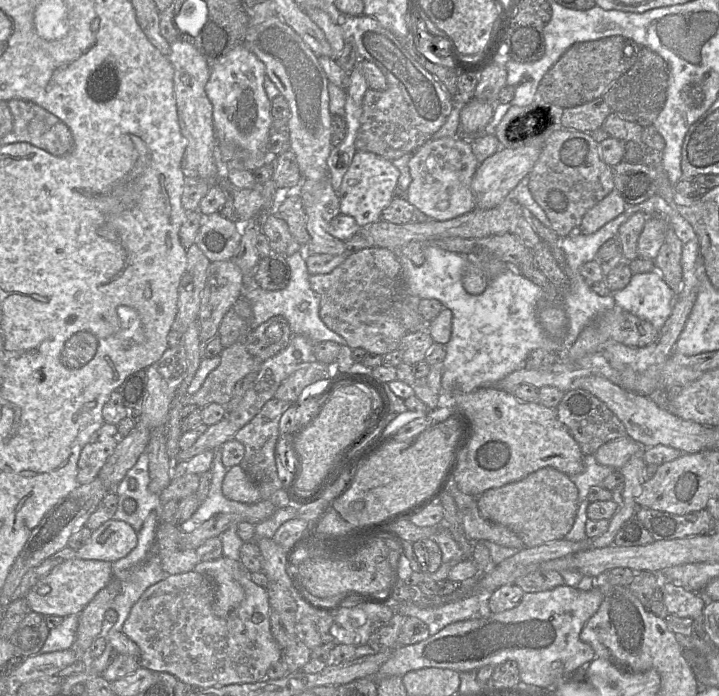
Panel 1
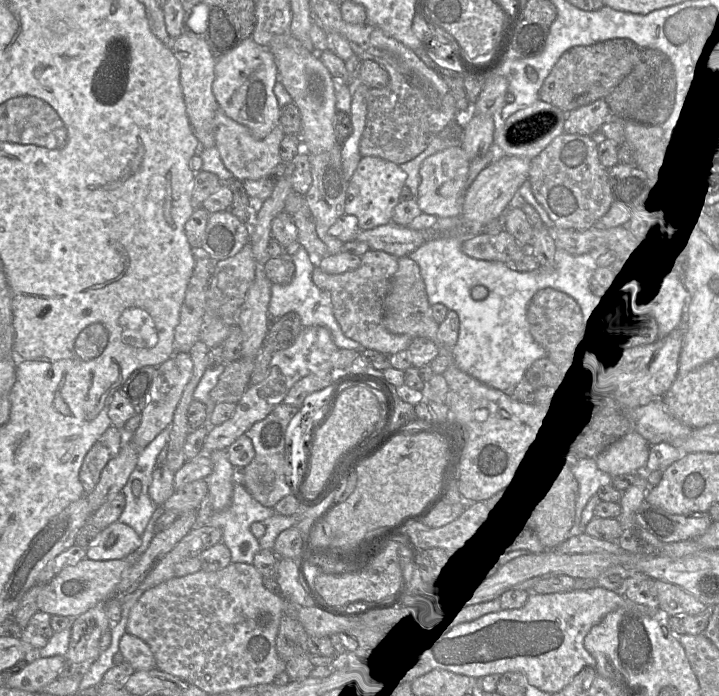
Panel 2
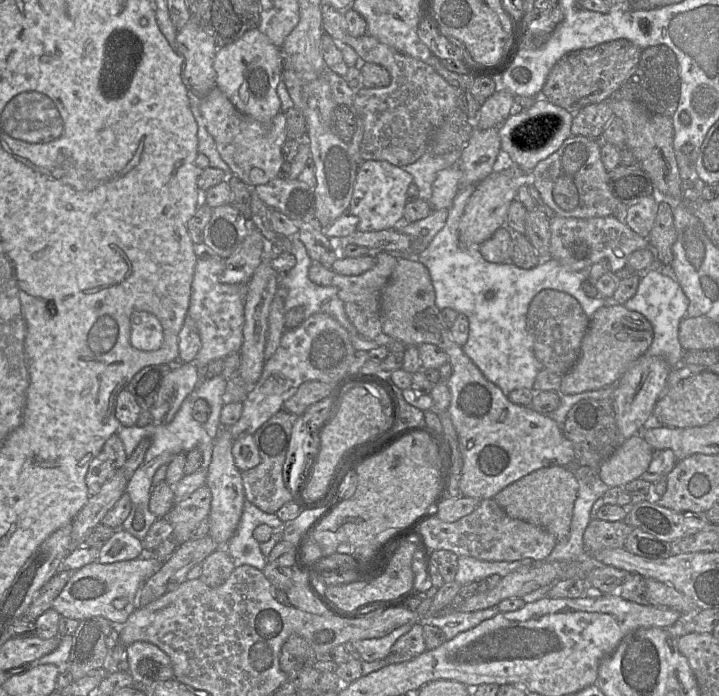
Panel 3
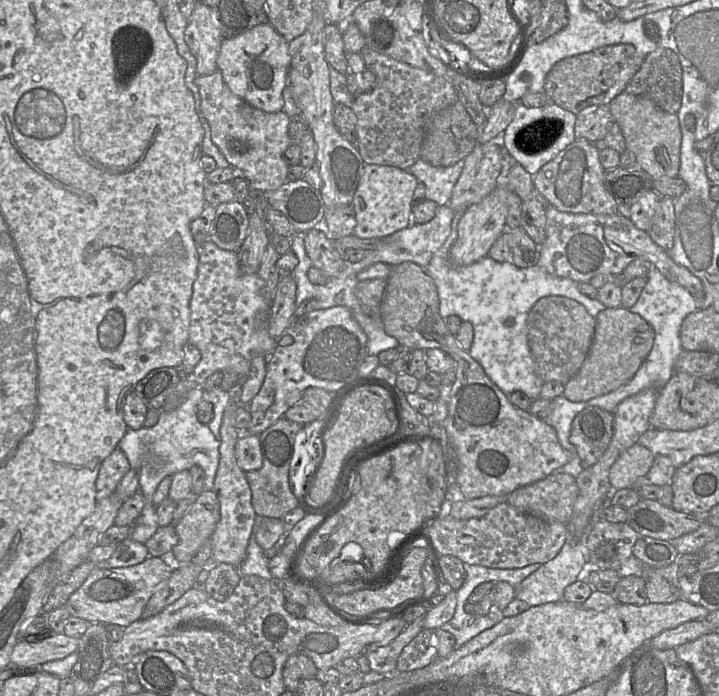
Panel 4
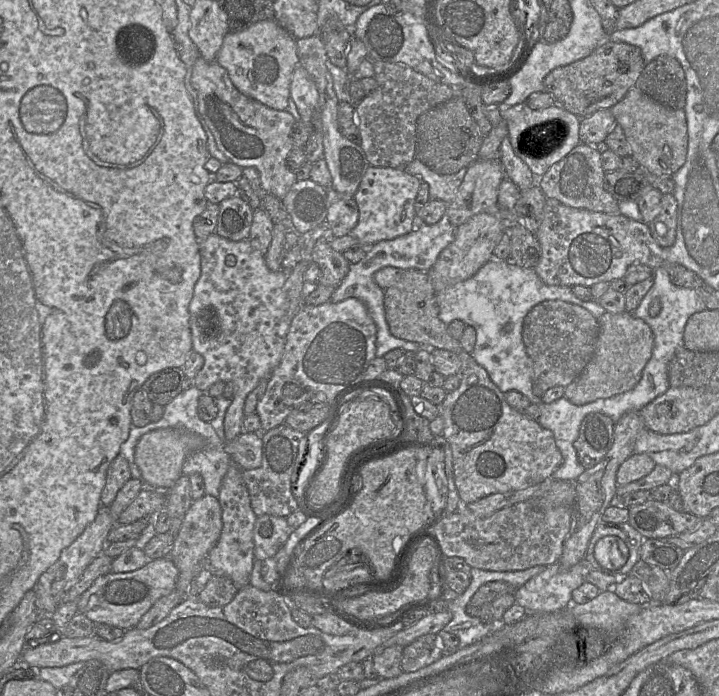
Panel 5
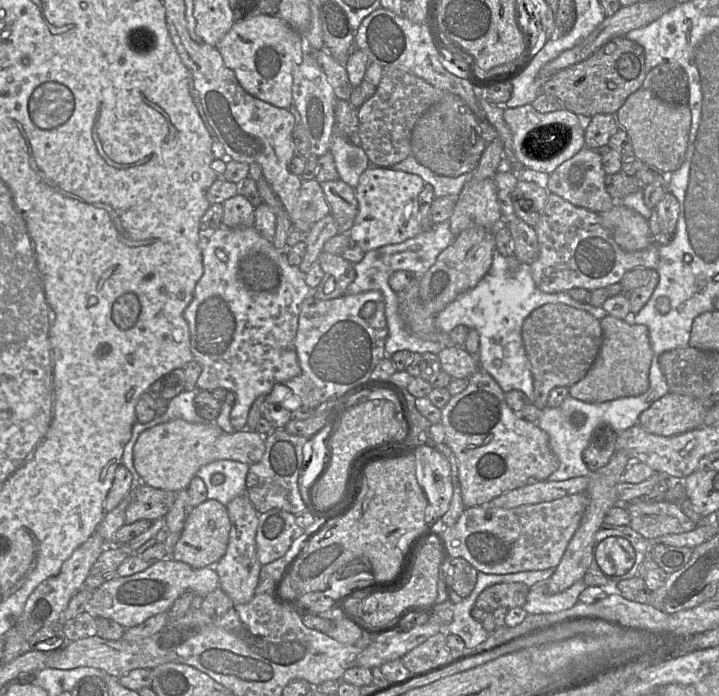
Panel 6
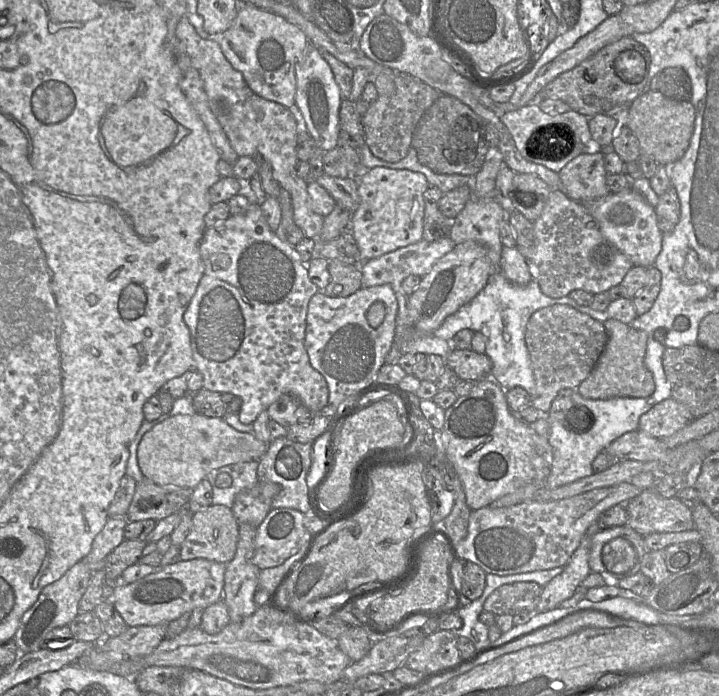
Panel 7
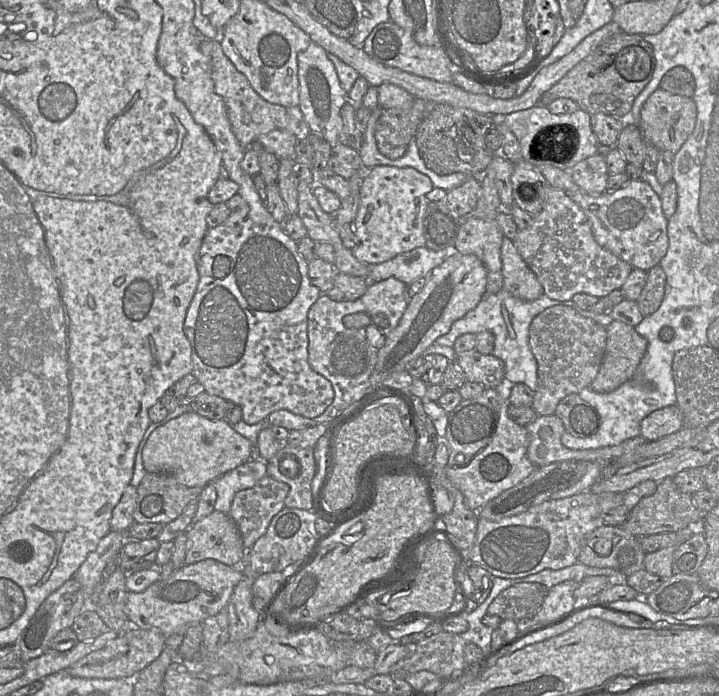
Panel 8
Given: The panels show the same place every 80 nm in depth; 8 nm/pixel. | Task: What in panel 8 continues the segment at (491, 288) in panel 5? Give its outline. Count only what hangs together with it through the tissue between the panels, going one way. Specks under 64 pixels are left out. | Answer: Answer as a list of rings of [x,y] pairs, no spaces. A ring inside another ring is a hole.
[[[502,289],[496,294],[484,295],[474,309],[469,311],[462,318],[456,320],[448,333],[438,337],[434,344],[453,347],[455,340],[463,334],[478,334],[482,331],[489,331],[495,336],[495,345],[492,355],[504,362],[506,381],[512,384],[524,383],[531,390],[536,392],[538,384],[538,366],[529,345],[529,327],[535,316],[547,308],[556,305],[571,307],[581,316],[590,318],[605,328],[613,321],[611,315],[596,314],[591,310],[581,309],[572,299],[558,301],[543,294],[536,300],[524,301],[513,296],[505,289]]]

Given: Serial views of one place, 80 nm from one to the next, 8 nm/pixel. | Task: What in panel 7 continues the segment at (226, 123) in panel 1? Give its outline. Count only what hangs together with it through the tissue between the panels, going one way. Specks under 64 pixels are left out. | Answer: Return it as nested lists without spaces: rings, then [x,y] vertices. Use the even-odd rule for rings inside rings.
[[[240,4],[228,30],[217,38],[232,67],[243,74],[250,89],[258,96],[287,108],[295,104],[296,64],[309,48],[309,39],[284,17],[251,4]]]

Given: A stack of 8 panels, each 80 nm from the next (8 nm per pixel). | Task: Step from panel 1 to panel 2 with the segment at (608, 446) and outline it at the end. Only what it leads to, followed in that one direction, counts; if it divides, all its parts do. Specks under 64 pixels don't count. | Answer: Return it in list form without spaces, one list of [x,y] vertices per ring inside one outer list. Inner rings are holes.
[[[631,430],[594,460],[595,467],[611,477],[638,475],[645,469],[649,450],[650,444],[640,434]]]

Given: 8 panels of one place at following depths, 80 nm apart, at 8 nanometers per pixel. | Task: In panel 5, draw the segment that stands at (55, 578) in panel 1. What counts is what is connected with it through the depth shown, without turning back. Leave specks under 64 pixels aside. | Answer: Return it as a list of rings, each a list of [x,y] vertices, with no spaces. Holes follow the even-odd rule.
[[[170,558],[150,560],[138,570],[123,573],[110,572],[98,577],[89,589],[77,599],[79,613],[97,624],[109,624],[129,630],[161,597],[176,589],[178,568]]]

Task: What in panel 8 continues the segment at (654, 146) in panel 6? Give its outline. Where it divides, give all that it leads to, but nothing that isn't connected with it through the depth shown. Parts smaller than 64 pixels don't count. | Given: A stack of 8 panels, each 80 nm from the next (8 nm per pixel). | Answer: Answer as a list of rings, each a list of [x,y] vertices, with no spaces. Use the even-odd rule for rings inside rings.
[[[658,88],[645,101],[638,127],[646,142],[659,151],[676,154],[694,130],[695,123],[696,105],[691,97],[675,95]]]

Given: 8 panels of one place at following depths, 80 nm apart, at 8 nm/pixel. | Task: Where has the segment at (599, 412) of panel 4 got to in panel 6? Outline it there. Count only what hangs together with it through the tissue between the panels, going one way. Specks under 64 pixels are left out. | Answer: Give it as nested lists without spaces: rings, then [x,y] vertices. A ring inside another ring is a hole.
[[[600,425],[595,429],[583,451],[583,460],[591,472],[609,463],[616,451],[617,436],[618,434],[609,425]]]

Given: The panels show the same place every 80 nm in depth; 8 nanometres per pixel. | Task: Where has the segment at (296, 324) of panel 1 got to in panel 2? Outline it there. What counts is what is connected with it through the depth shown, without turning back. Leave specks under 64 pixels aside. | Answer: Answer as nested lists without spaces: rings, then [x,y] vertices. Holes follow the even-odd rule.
[[[301,245],[292,256],[292,260],[295,265],[295,271],[291,282],[286,285],[273,284],[271,287],[271,298],[268,306],[269,319],[277,319],[288,312],[295,312],[299,315],[303,328],[310,326],[326,327],[338,348],[352,349],[359,353],[365,350],[366,348],[360,343],[347,338],[343,334],[334,316],[329,293],[319,289],[312,282],[311,275],[316,266],[316,260]]]

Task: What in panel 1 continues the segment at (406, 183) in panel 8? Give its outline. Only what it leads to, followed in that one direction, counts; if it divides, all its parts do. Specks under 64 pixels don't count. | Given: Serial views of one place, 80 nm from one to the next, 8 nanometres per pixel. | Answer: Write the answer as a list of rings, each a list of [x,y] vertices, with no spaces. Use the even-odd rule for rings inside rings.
[[[356,151],[337,191],[340,213],[353,217],[360,228],[380,221],[382,211],[394,199],[399,176],[392,161],[371,152]]]

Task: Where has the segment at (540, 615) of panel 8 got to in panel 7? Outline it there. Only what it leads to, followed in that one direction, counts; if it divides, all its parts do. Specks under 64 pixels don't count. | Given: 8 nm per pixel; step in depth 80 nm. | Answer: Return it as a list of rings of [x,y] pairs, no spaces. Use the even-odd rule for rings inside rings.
[[[586,534],[563,567],[562,573],[543,587],[540,601],[536,607],[538,613],[559,608],[563,601],[574,594],[576,588],[581,585],[591,571],[589,566],[590,550],[591,537],[590,534]]]

